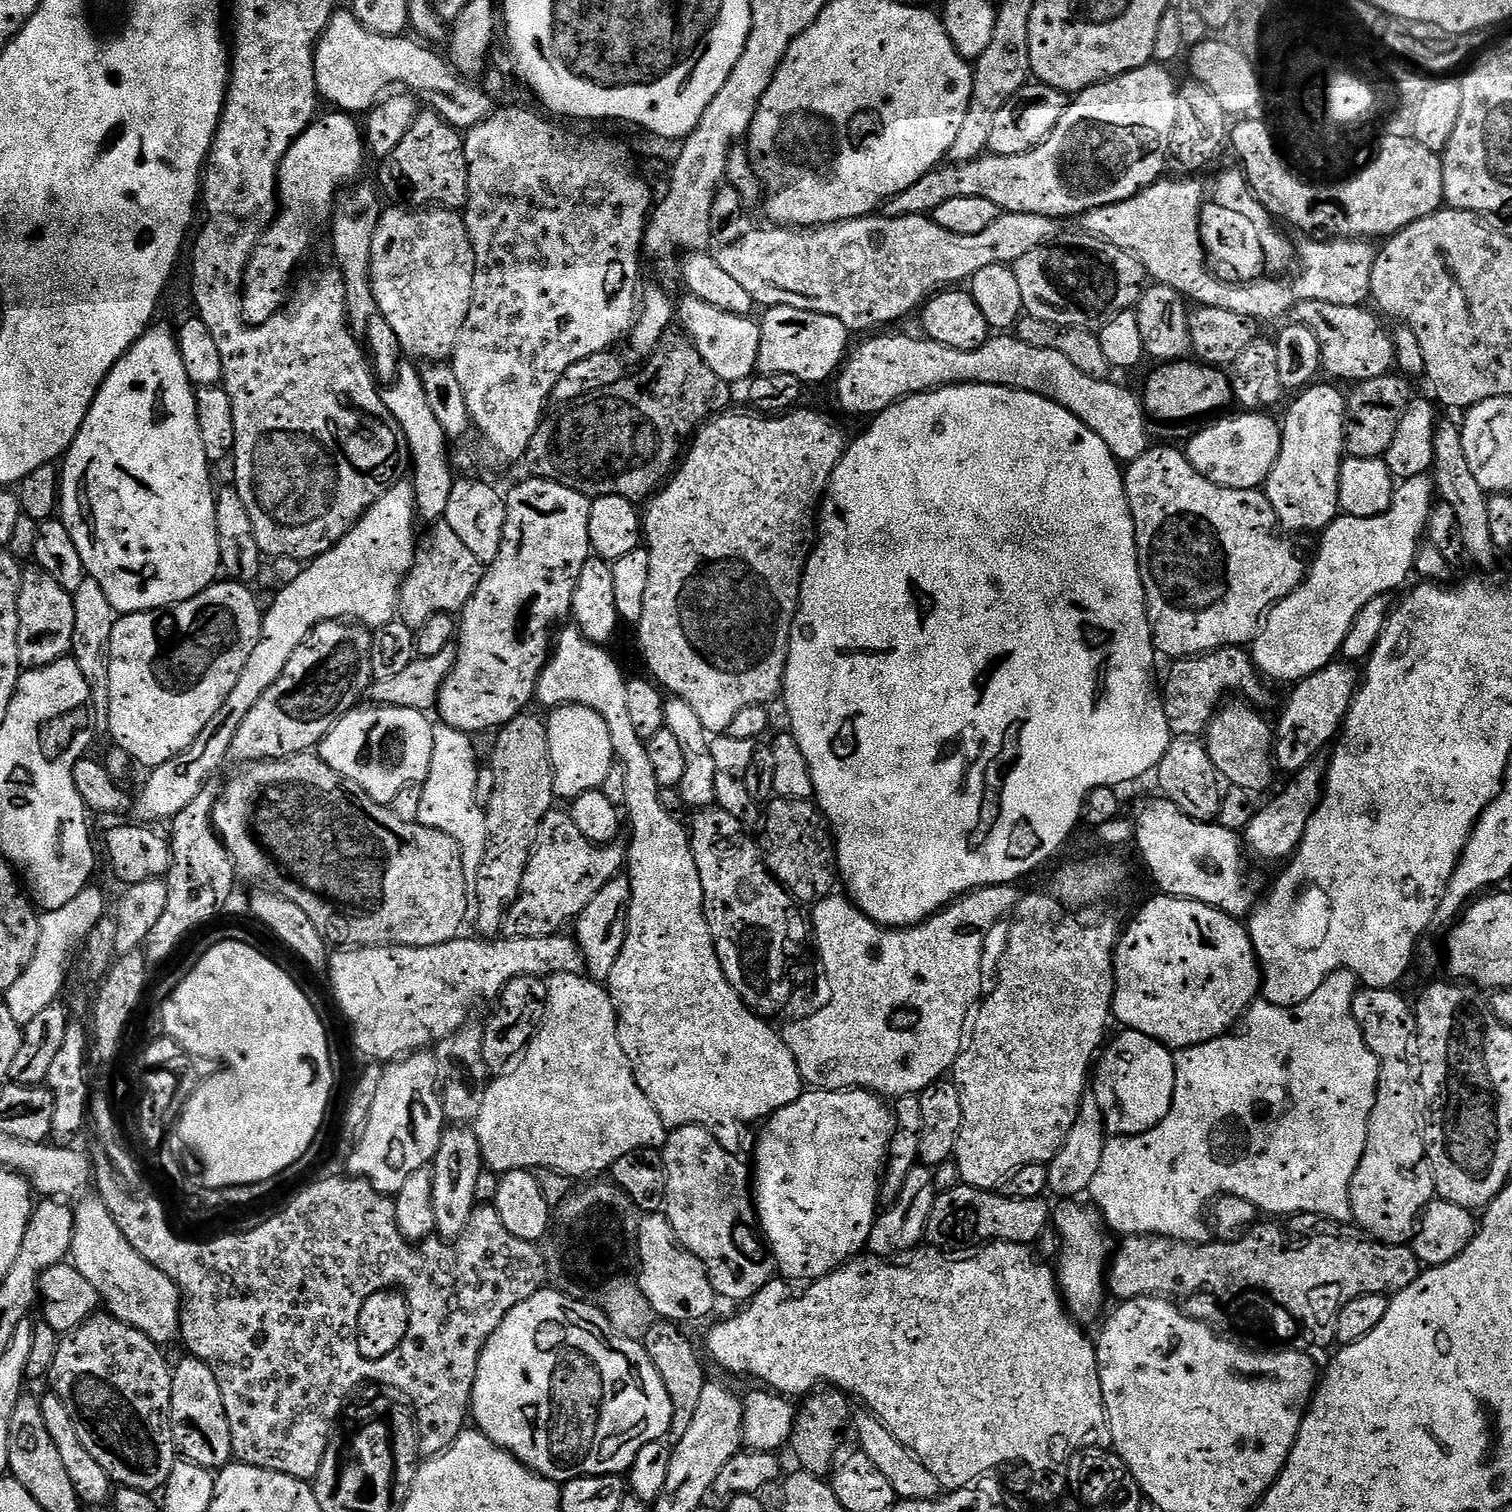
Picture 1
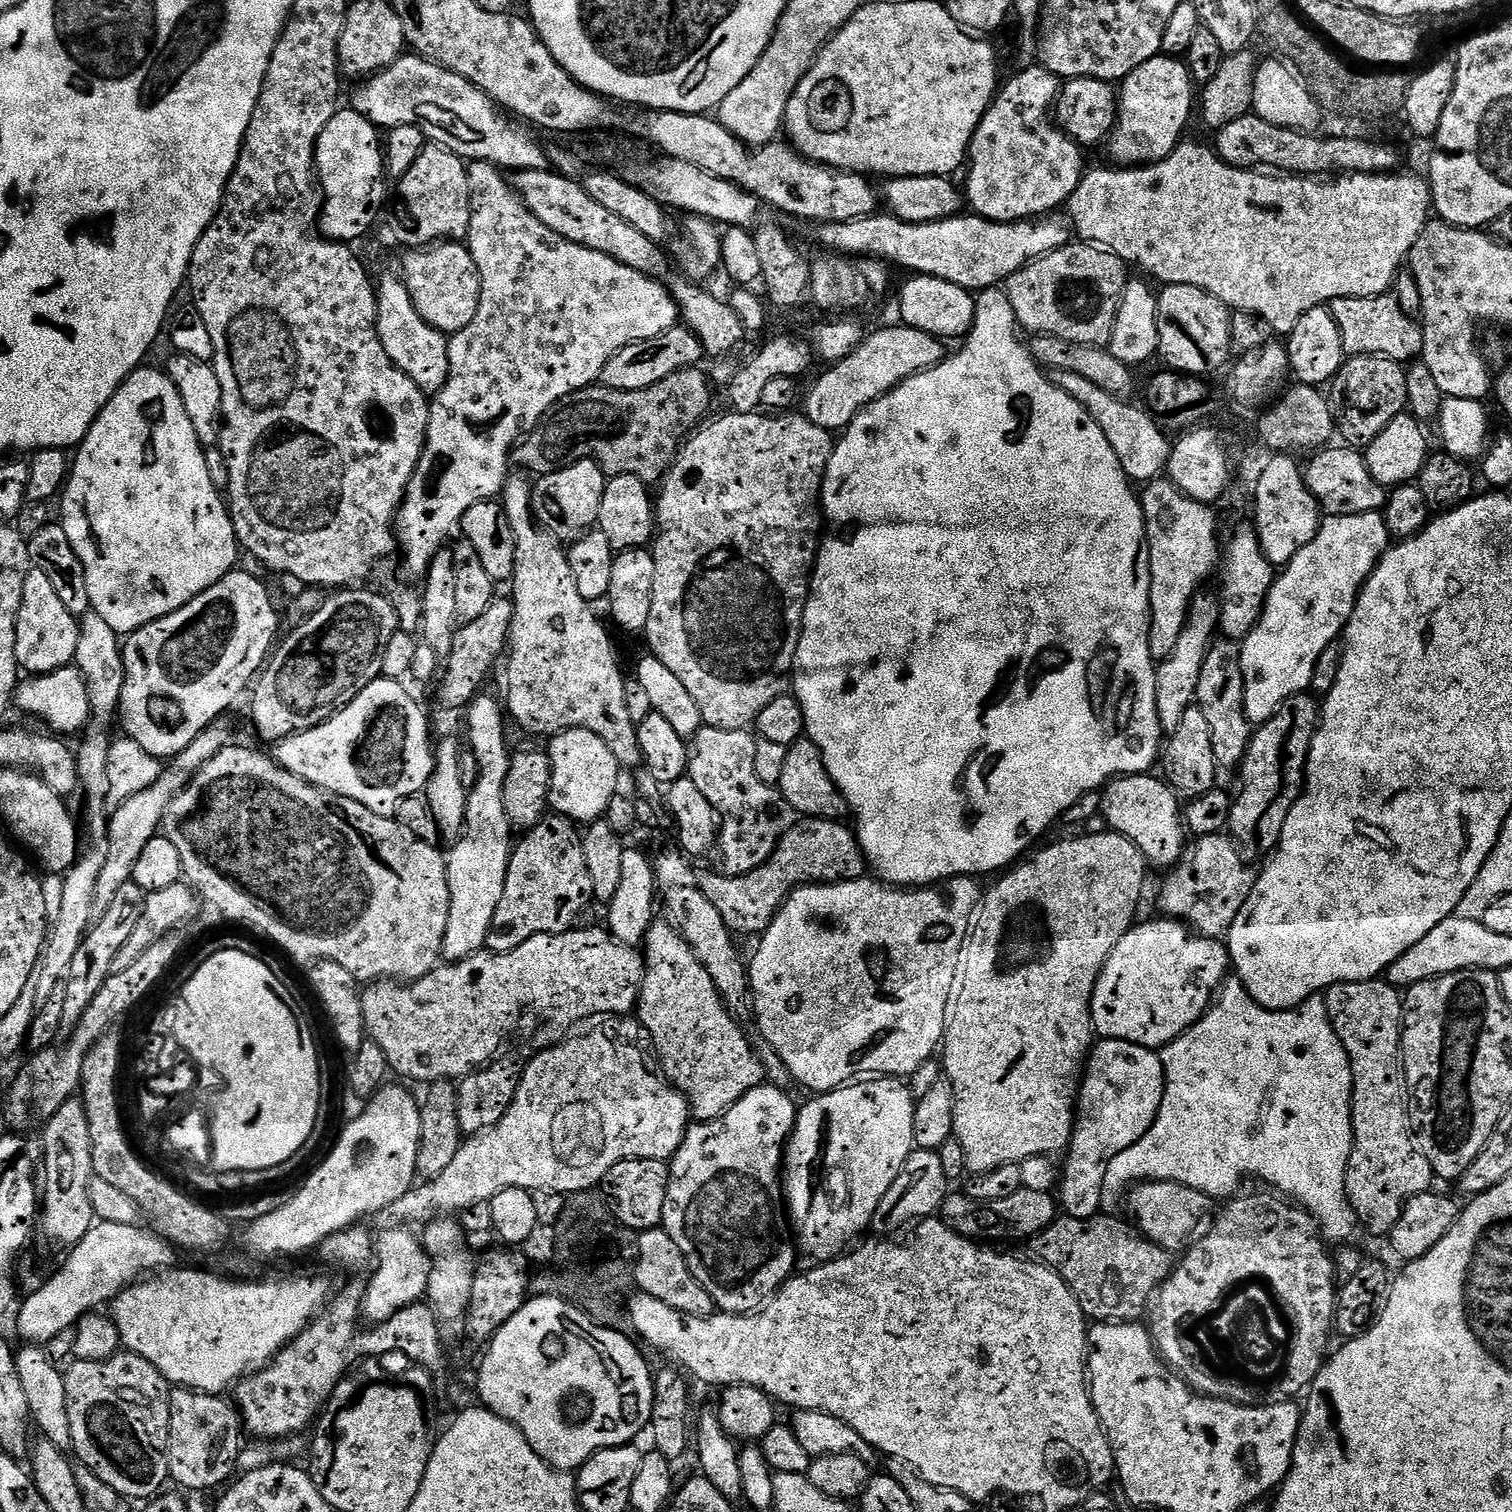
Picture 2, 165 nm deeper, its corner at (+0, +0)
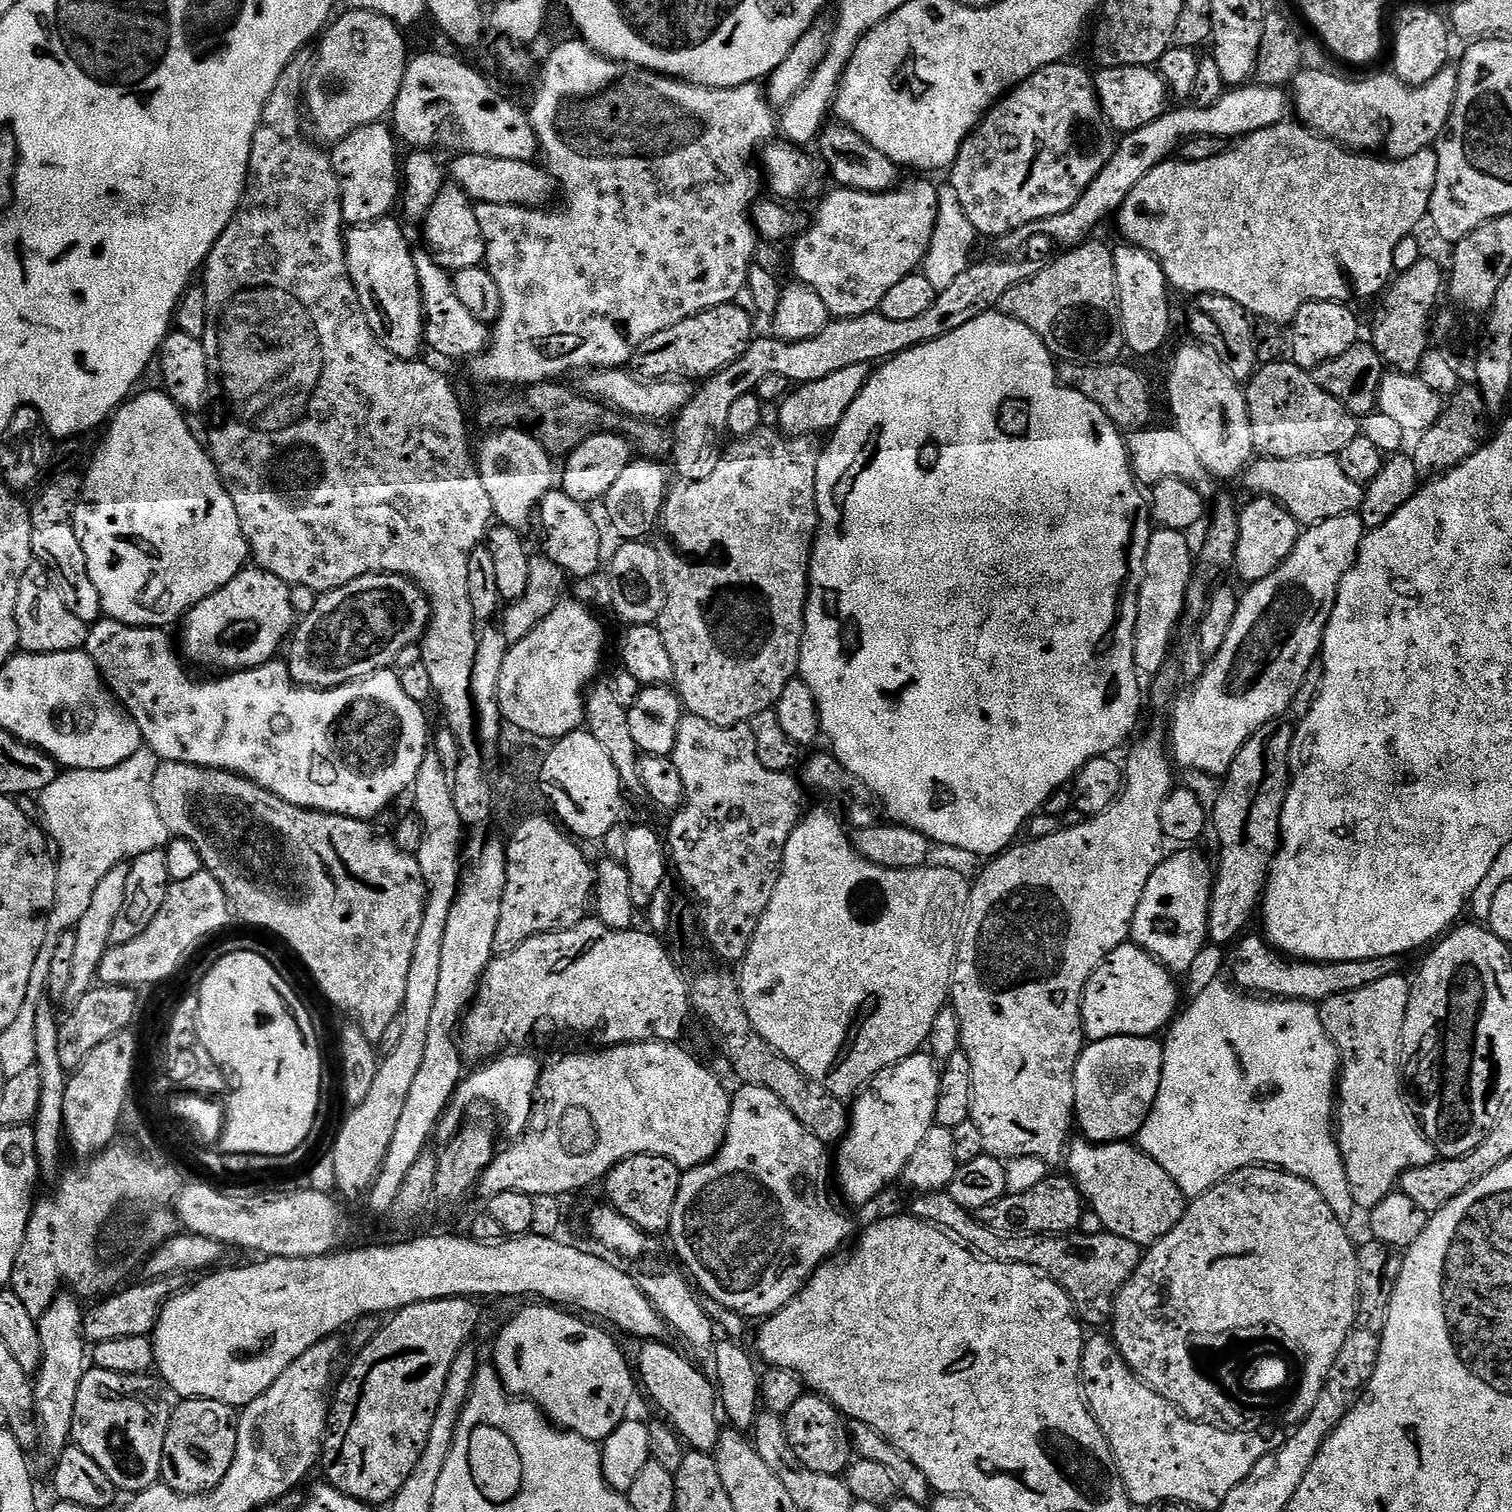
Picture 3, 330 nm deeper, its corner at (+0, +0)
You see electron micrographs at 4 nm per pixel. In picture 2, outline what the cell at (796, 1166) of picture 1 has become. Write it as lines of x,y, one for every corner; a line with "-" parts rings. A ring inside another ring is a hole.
864,1078
859,1082
849,1082
843,1088
835,1088
832,1092
813,1095
811,1099
809,1104
801,1103
799,1105
796,1124
792,1128
792,1134
788,1137
787,1145
782,1153
782,1196
784,1192
784,1200
788,1203
789,1217
787,1216
787,1219
790,1221
790,1228
798,1245
799,1255
801,1257
809,1256
812,1262
823,1262
836,1259
849,1245
859,1241
861,1239
859,1236
864,1231
867,1233
871,1229
872,1219
878,1210
878,1202
882,1202
882,1198
886,1198
886,1190
890,1190
890,1186
894,1186
894,1178
898,1178
902,1166
906,1166
906,1162
912,1157
914,1151
914,1110
917,1099
912,1095
911,1087
900,1078

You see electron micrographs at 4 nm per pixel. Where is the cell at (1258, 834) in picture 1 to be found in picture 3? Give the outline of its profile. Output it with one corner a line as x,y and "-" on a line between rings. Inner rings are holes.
1176,850
1173,856
1172,853
1165,855
1154,874
1150,874
1150,882
1146,882
1146,890
1142,890
1142,902
1138,902
1138,910
1134,910
1131,943
1137,944
1143,952
1149,952
1157,963
1173,974
1187,973
1198,952
1209,943
1208,907
1214,872
1198,853
1192,851
1196,850

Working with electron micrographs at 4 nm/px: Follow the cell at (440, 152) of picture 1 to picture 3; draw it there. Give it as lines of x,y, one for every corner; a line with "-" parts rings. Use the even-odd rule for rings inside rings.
444,186
438,198
434,198
434,206
424,216
424,240
426,251
432,261
449,274
462,270
478,268
484,262
484,239
476,218
473,201
469,200
464,191
455,186

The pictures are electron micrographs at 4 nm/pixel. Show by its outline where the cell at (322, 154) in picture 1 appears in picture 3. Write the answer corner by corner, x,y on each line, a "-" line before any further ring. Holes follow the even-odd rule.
387,123
367,124
354,130
331,149
332,173
340,184
340,201
345,225
368,225
387,217
398,204
402,188
398,183
397,141

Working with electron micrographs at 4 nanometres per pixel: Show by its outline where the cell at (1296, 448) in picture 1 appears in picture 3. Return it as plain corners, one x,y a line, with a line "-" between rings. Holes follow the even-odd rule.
1252,498
1244,509
1239,509
1238,515
1240,529
1234,572
1244,579
1245,585
1256,584
1262,578
1270,578
1270,574
1274,574
1274,570
1278,570
1278,566
1282,566
1286,558
1290,558
1302,526
1277,500
1267,498

